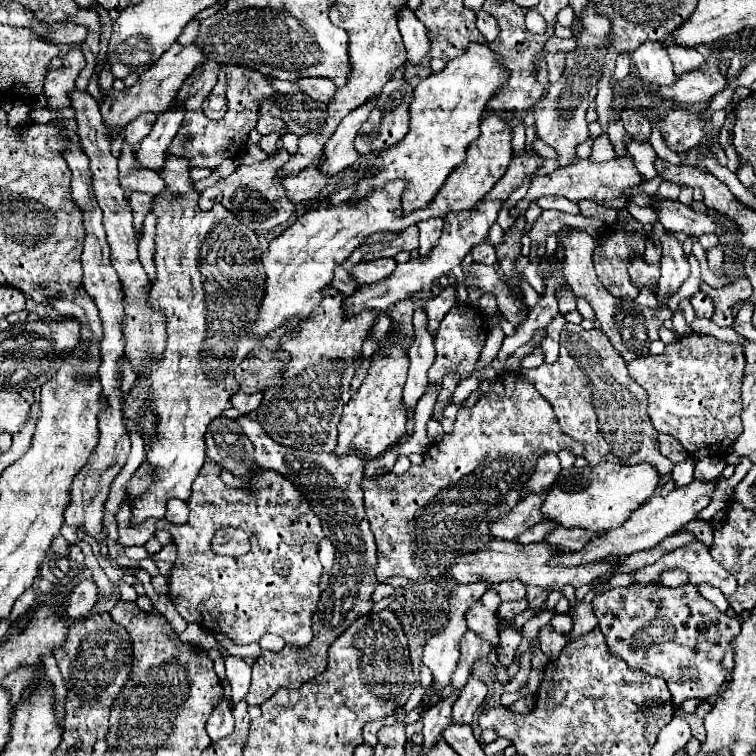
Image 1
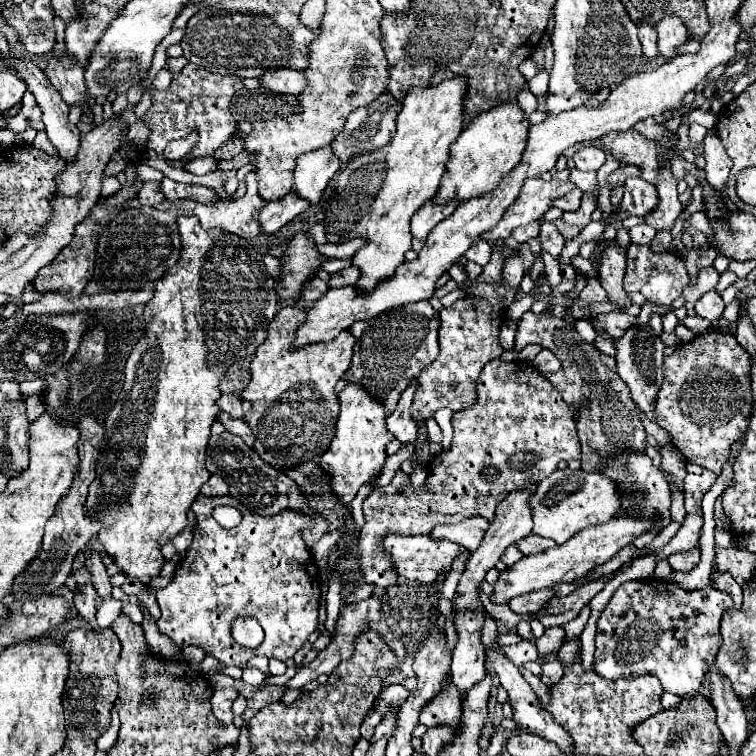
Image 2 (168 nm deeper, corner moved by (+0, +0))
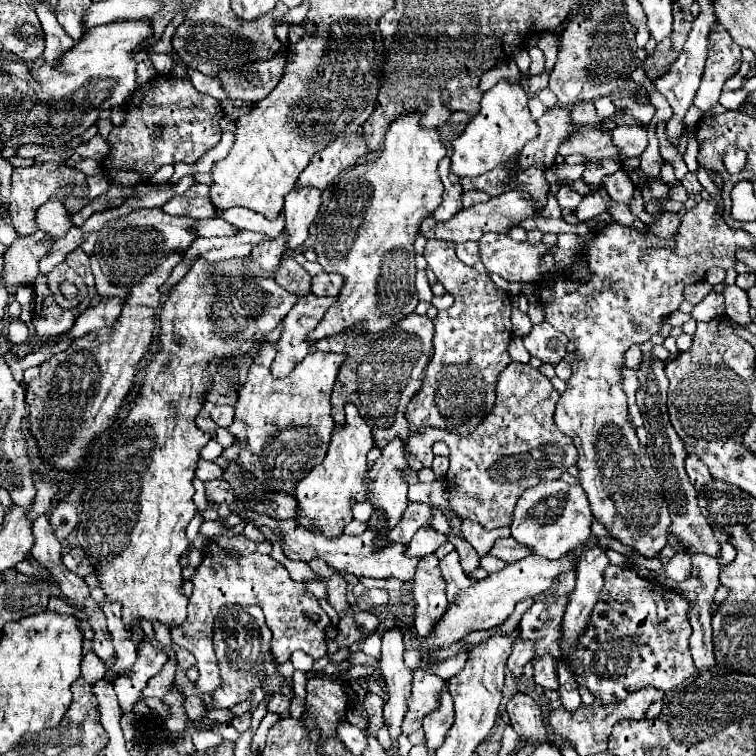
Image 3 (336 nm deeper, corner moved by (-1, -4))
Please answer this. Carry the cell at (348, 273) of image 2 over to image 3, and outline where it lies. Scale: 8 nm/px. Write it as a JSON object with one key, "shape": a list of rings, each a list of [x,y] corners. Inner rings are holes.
{"shape":[[[324,272],[324,274],[314,276],[312,294],[316,294],[316,296],[338,296],[342,286],[344,286],[344,278],[340,274]]]}

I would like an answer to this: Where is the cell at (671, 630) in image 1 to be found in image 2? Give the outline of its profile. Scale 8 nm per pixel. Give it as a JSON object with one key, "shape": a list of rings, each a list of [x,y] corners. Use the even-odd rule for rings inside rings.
{"shape":[[[657,578],[625,582],[615,590],[597,622],[593,670],[605,680],[651,674],[659,678],[665,692],[693,696],[717,656],[719,622],[727,606],[733,606],[729,594],[713,586],[683,590]]]}

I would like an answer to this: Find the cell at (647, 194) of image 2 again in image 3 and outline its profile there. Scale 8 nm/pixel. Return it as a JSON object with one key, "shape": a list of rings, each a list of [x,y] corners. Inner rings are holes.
{"shape":[[[618,170],[616,174],[612,174],[610,178],[606,178],[604,182],[606,192],[612,196],[614,202],[622,202],[622,204],[630,204],[634,200],[634,184],[630,182],[628,174]]]}

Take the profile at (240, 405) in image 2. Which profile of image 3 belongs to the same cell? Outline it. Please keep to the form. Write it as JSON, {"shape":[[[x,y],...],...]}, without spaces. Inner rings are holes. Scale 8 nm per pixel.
{"shape":[[[214,406],[212,408],[212,420],[218,426],[222,426],[222,428],[228,428],[230,426],[232,416],[234,416],[234,408],[232,406]]]}

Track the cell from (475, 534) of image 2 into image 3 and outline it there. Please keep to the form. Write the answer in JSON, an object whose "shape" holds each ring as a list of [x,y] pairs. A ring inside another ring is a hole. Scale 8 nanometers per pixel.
{"shape":[[[422,526],[412,538],[412,542],[408,546],[408,554],[410,556],[428,556],[428,554],[434,554],[446,542],[448,542],[446,534],[440,534],[438,530],[434,530],[430,526]]]}

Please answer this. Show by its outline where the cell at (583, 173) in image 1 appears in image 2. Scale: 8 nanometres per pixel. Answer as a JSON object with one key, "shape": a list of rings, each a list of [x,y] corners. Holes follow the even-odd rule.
{"shape":[[[529,178],[525,180],[525,184],[521,186],[521,194],[517,196],[517,202],[513,202],[513,206],[509,206],[509,210],[505,210],[501,222],[497,222],[497,226],[493,226],[489,232],[487,232],[487,240],[489,242],[495,242],[495,240],[507,240],[509,236],[513,236],[519,244],[521,242],[527,242],[531,238],[535,238],[539,234],[539,228],[541,228],[541,218],[543,214],[551,208],[551,200],[553,198],[561,198],[563,194],[567,194],[569,190],[573,190],[573,182],[557,182],[557,180],[551,180],[551,182],[545,182],[541,178]],[[537,220],[537,222],[533,222]],[[531,222],[531,224],[529,224]],[[519,226],[519,228],[517,228]],[[515,228],[515,230],[513,230]],[[513,230],[513,232],[511,232]]]}

